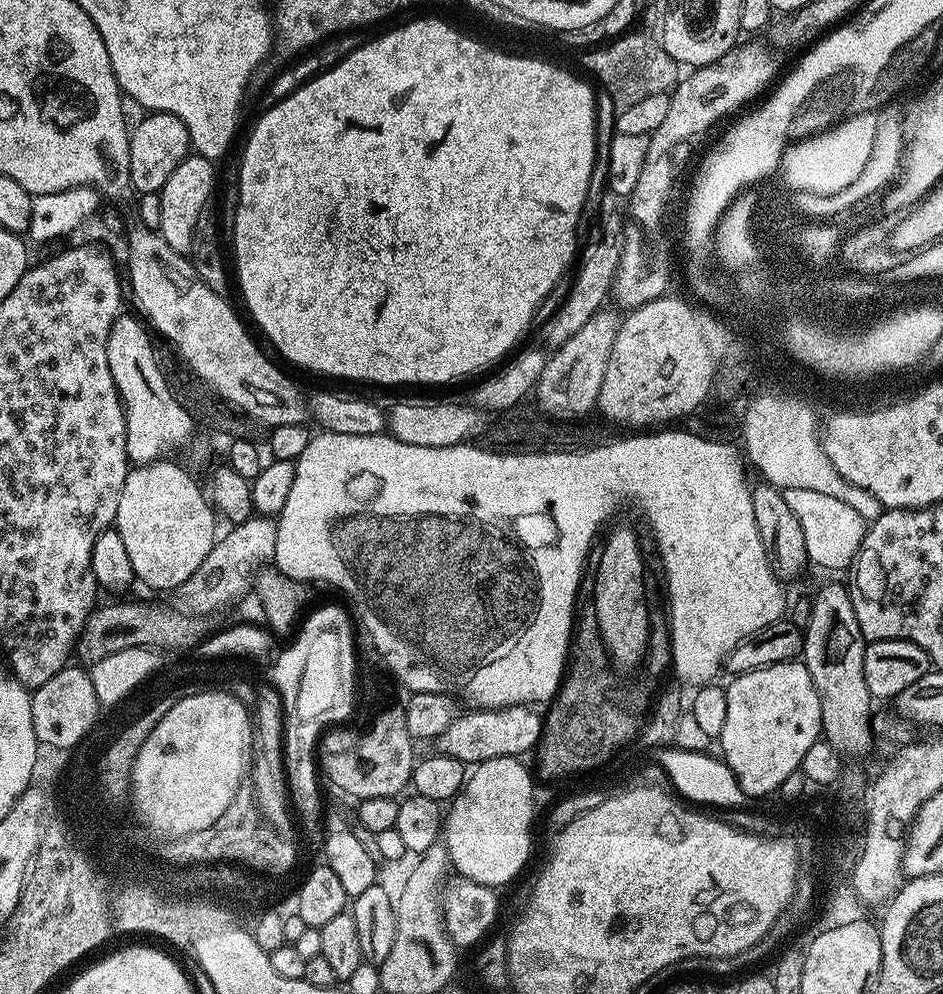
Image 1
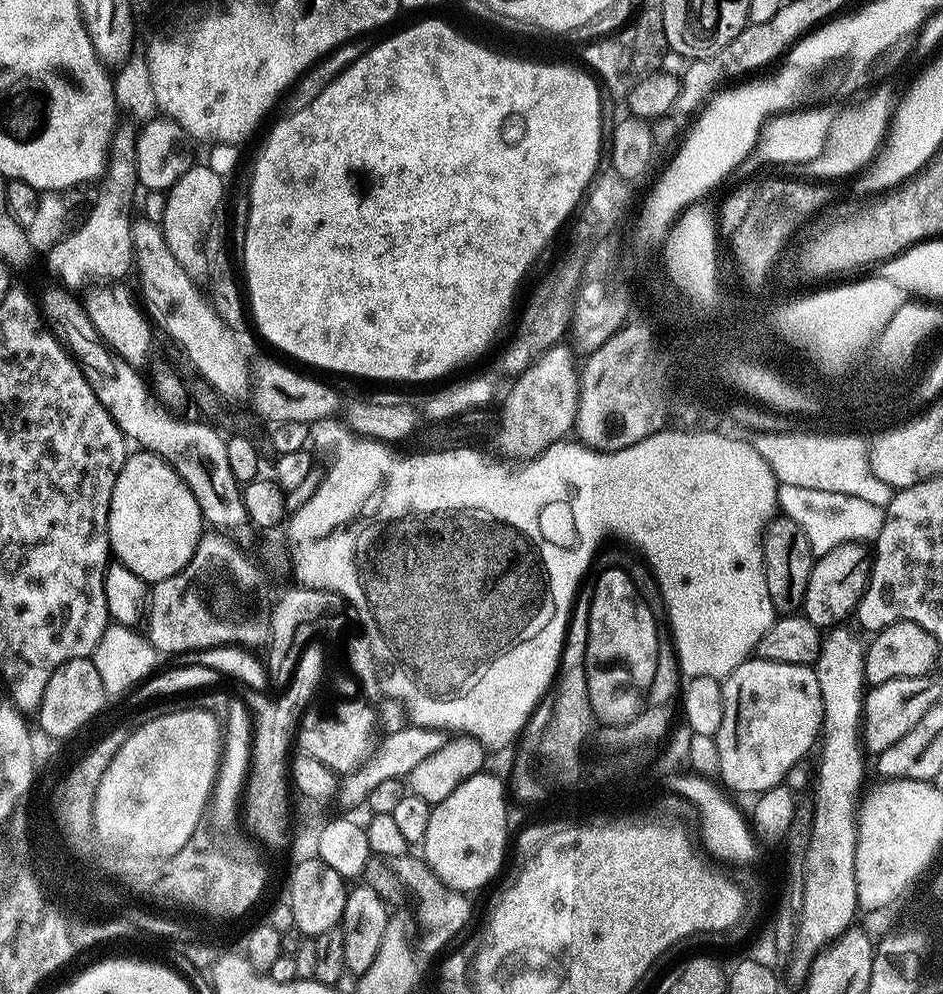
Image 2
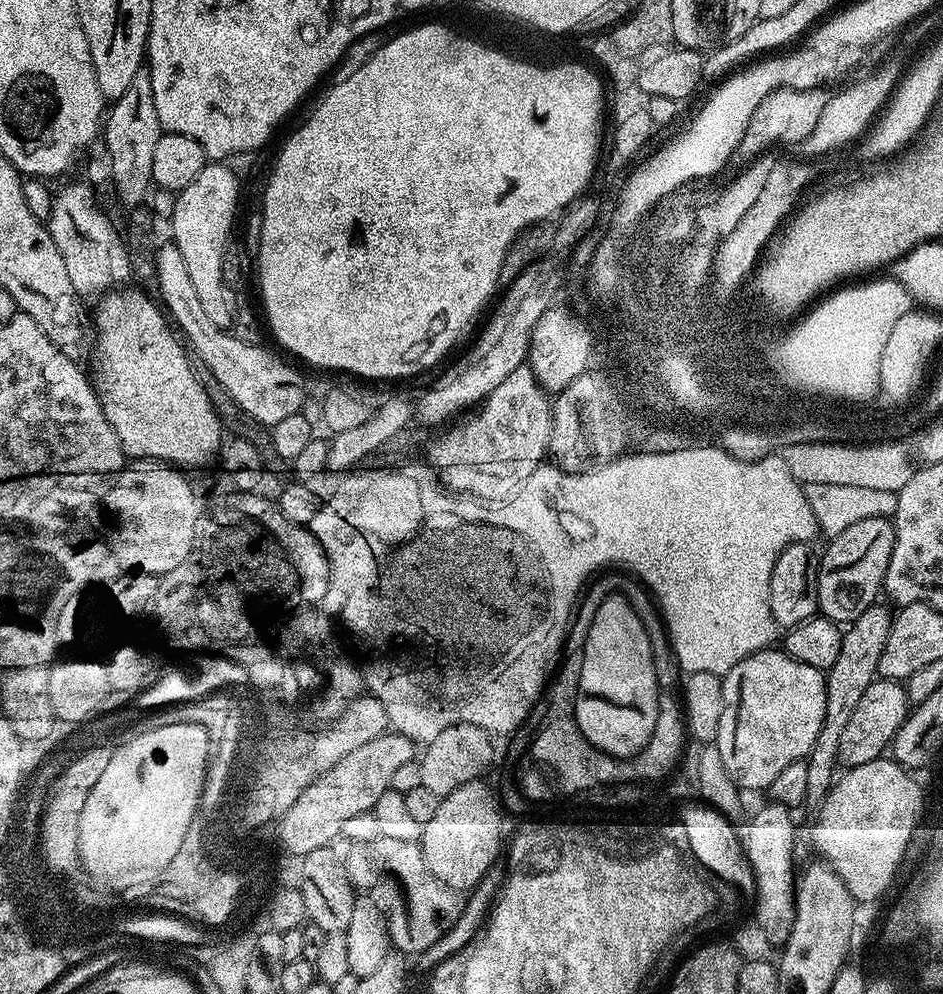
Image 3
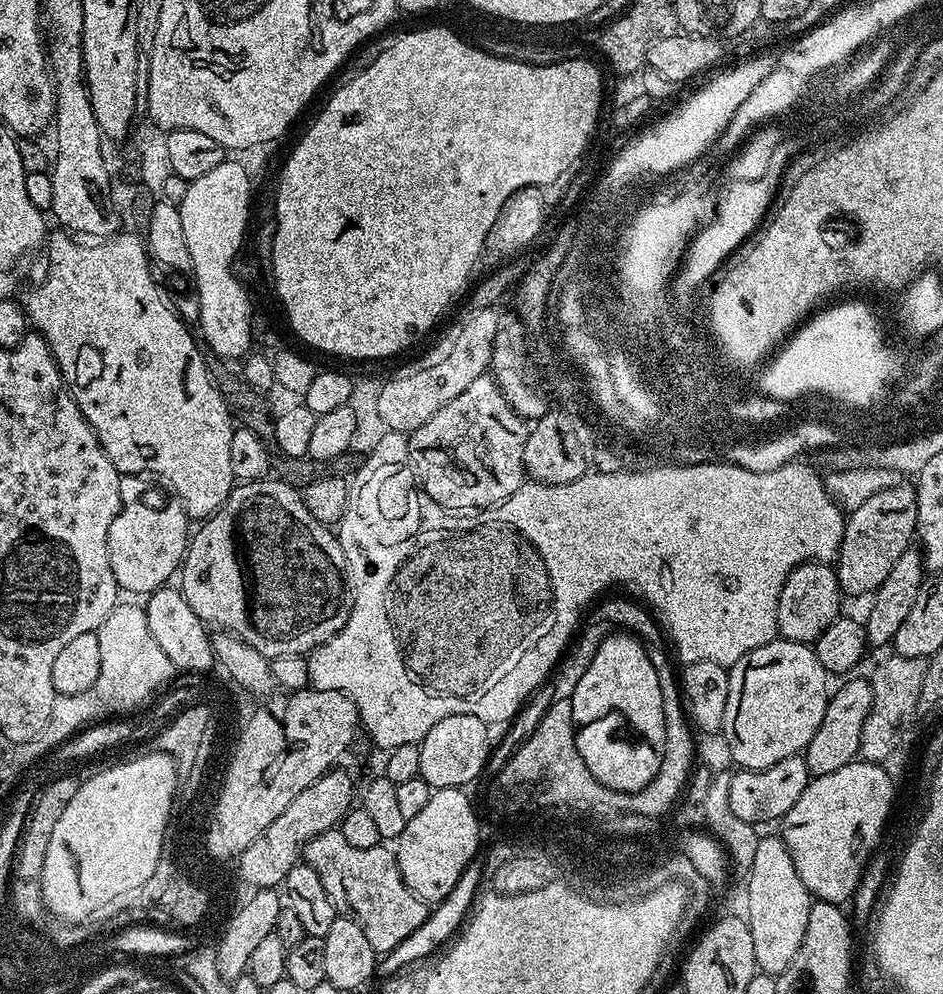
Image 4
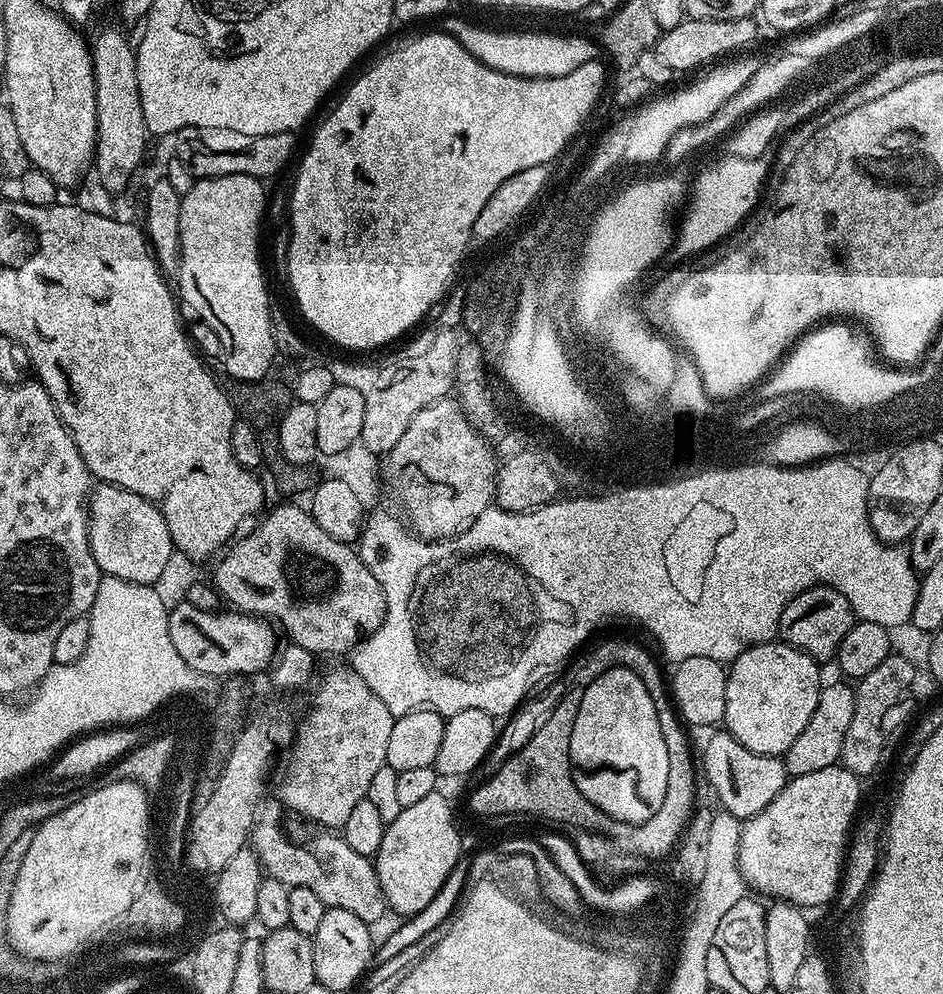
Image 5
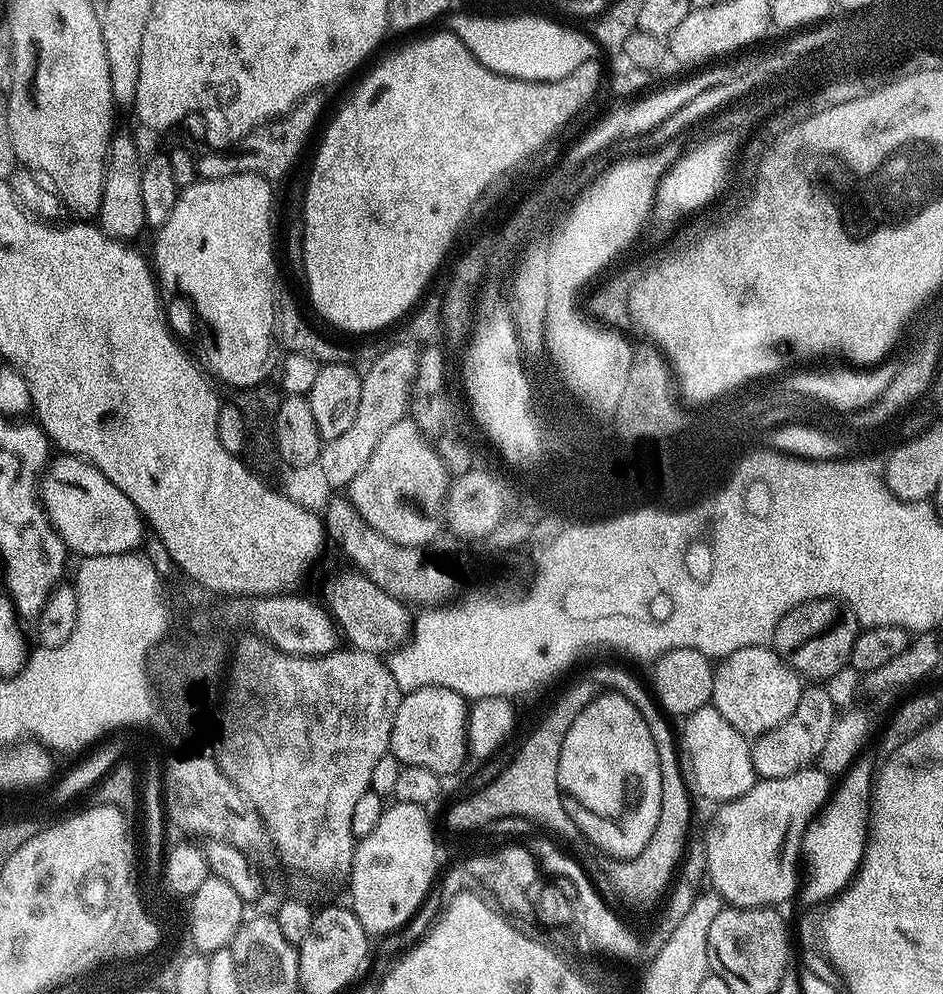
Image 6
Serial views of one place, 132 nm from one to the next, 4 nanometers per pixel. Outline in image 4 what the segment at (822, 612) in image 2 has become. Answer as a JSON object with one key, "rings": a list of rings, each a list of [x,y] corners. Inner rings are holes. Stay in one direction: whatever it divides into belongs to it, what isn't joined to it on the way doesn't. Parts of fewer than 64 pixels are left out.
{"rings":[[[907,482],[882,490],[874,494],[874,498],[862,502],[862,506],[851,509],[844,525],[840,553],[834,561],[841,593],[865,597],[875,593],[882,582],[886,582],[894,562],[898,562],[898,558],[902,558],[904,551],[913,543],[917,518],[916,490]]]}

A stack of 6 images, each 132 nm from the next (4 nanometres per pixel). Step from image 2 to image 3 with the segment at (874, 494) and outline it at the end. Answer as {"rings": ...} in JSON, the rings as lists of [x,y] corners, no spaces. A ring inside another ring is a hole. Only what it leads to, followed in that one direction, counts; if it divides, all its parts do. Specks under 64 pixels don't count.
{"rings":[[[800,444],[783,449],[782,455],[790,466],[790,474],[801,485],[866,486],[869,490],[897,493],[908,481],[904,454],[898,447],[857,449],[852,444]]]}

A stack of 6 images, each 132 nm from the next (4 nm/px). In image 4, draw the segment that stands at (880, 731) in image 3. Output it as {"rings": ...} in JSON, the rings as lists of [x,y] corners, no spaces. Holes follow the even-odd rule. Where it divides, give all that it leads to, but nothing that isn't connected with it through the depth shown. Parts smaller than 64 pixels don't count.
{"rings":[[[856,678],[845,679],[845,684],[829,695],[822,726],[814,730],[814,738],[810,738],[810,742],[804,747],[802,755],[812,776],[834,774],[834,770],[842,770],[842,766],[851,764],[859,757],[862,728],[872,705],[872,686],[867,679],[852,679]]]}

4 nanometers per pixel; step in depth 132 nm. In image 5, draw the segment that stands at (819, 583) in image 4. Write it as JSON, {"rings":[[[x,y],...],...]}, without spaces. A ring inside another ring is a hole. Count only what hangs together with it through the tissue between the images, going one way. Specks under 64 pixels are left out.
{"rings":[[[820,584],[817,588],[807,588],[786,606],[780,619],[778,636],[783,643],[802,650],[817,662],[831,661],[835,657],[842,638],[846,638],[846,634],[855,623],[857,618],[852,613],[850,602],[846,602],[846,598],[838,594],[838,590]]]}

